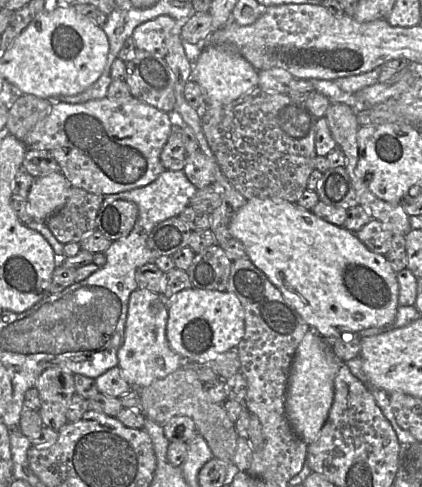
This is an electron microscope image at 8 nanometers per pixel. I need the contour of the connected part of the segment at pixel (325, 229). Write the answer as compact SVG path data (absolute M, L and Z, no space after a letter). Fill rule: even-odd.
M252 198L247 200L245 205L233 218L229 226L229 230L233 238L240 240L244 244L247 257L253 262L253 264L267 275L269 280L282 292L286 301L310 326L310 329L314 330L321 337L336 338L340 337L344 332L360 332L367 328L384 327L394 322L399 307L399 284L397 273L392 269L384 255L369 250L365 244L358 239L356 233L347 230L343 226L336 226L329 223L316 216L312 211L307 211L293 202L289 202L284 199L272 198Z

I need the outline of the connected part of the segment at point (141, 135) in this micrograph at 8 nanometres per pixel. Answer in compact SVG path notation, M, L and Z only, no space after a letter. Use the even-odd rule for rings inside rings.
M132 95L84 103L55 100L51 104L49 115L21 141L28 149L50 152L72 187L94 194L115 194L146 186L166 170L160 154L172 129L167 112Z

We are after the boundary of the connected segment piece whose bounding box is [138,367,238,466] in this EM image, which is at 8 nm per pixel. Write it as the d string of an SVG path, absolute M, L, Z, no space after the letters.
M180 367L162 379L153 381L149 386L138 389L141 399L141 412L146 419L164 425L174 416L188 416L196 426L196 431L205 439L214 458L233 463L237 448L238 434L235 424L229 419L223 404L214 403L203 390L203 382L194 370Z

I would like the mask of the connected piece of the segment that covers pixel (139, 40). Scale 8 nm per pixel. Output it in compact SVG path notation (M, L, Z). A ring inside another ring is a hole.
M159 15L137 26L131 37L136 48L165 58L166 39L176 25L176 20L171 16Z

